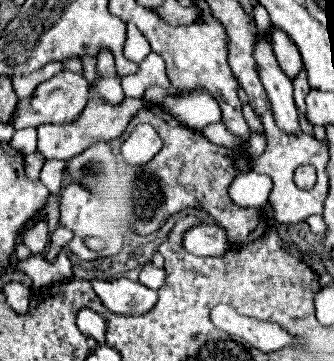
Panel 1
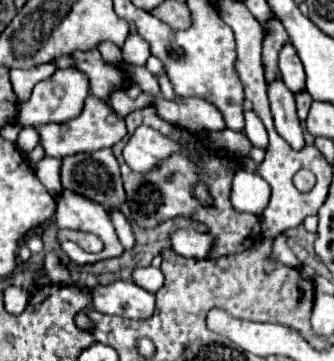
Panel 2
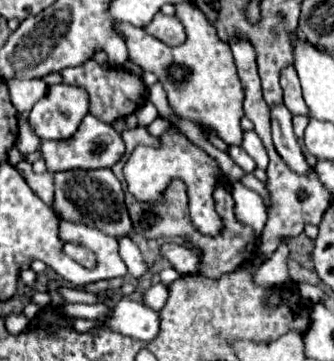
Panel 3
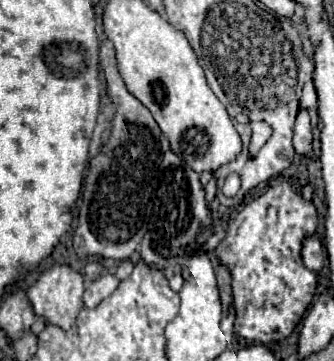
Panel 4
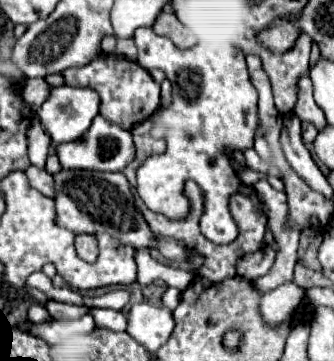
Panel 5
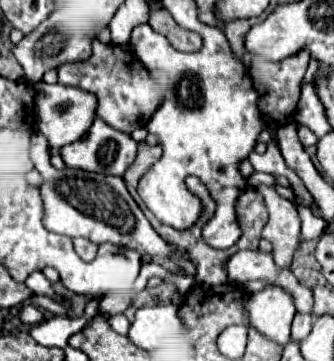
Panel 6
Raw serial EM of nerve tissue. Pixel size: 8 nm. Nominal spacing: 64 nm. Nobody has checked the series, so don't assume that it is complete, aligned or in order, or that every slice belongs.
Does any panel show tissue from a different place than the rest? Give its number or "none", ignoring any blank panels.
4

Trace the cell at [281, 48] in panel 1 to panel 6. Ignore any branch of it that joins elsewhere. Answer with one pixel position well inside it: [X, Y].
[310, 112]

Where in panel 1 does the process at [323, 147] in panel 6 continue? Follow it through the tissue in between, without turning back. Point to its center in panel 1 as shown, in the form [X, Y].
[323, 108]

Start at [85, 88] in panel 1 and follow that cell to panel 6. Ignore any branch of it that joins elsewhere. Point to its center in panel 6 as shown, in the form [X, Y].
[64, 114]

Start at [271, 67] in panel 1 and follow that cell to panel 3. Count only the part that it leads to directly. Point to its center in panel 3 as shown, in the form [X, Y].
[287, 145]

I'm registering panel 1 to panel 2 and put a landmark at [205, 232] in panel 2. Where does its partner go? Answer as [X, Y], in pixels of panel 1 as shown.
[205, 230]

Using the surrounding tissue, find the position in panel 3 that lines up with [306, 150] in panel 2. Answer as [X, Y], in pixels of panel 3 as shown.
[306, 164]

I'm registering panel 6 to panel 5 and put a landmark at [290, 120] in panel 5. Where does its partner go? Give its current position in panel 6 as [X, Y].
[290, 120]

